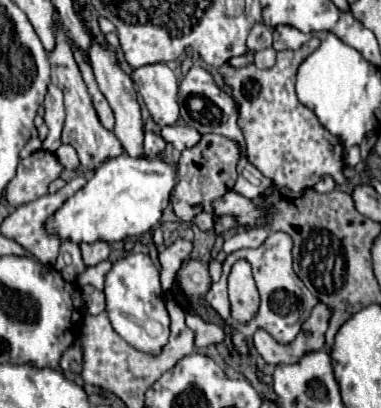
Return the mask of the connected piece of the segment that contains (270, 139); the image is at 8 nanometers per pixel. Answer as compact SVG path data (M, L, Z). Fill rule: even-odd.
M318 38L308 40L298 52L284 50L278 52L276 64L268 70L256 66L230 68L228 64L220 68L226 78L226 84L232 86L232 96L238 102L240 126L244 130L248 160L278 188L290 188L292 192L302 192L312 188L322 176L332 176L336 184L344 184L344 146L332 136L316 118L316 114L298 102L294 92L298 66L304 62L310 52L320 46Z

